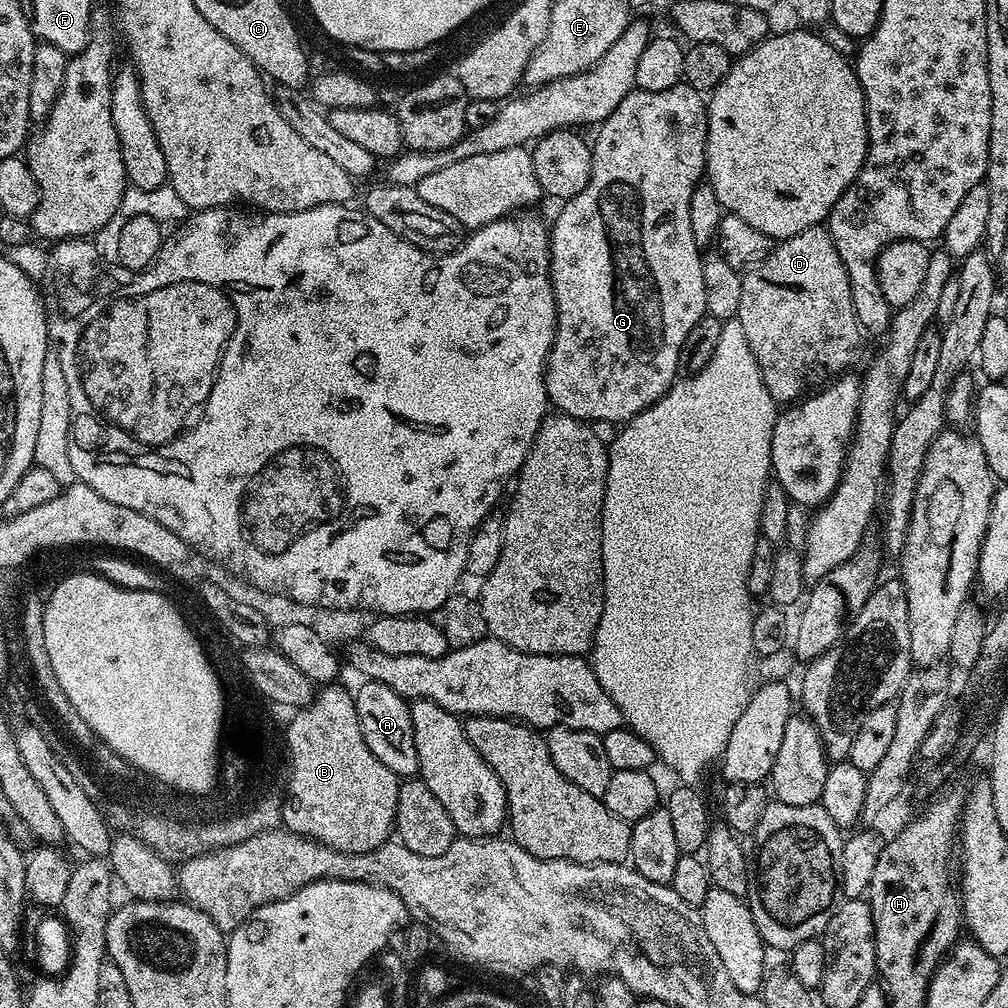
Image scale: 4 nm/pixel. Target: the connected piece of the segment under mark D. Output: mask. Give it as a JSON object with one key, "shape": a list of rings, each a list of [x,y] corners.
{"shape":[[[827,227],[807,228],[798,234],[789,236],[786,240],[779,241],[763,260],[753,264],[751,268],[743,273],[742,277],[741,305],[738,306],[735,319],[739,320],[742,330],[746,330],[746,342],[750,342],[750,350],[760,367],[762,382],[766,386],[766,390],[770,390],[773,400],[777,402],[783,402],[783,400],[788,400],[784,402],[799,401],[805,394],[819,389],[851,369],[848,367],[855,362],[856,355],[860,352],[862,329],[854,310],[854,302],[850,294],[850,278],[846,274],[846,266],[842,266],[842,258],[838,258],[838,250],[834,250],[834,242],[830,238]]]}

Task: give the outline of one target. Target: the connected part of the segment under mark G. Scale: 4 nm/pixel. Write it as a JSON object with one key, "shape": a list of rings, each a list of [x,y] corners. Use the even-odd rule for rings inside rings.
{"shape":[[[686,83],[675,84],[670,86],[670,90],[658,90],[657,92],[641,92],[633,90],[626,94],[626,98],[622,98],[619,104],[612,113],[605,119],[604,123],[595,129],[596,141],[591,141],[590,147],[592,150],[592,173],[590,174],[590,182],[586,182],[586,190],[582,190],[582,194],[578,194],[574,198],[563,201],[560,213],[556,216],[556,221],[551,221],[550,224],[550,239],[548,249],[552,255],[552,265],[550,266],[550,278],[552,279],[552,289],[554,290],[554,298],[556,299],[556,337],[552,343],[552,349],[548,355],[548,367],[544,370],[544,381],[546,382],[546,390],[548,391],[549,401],[553,405],[556,404],[561,413],[565,416],[572,416],[576,420],[585,422],[593,422],[598,419],[605,419],[617,426],[623,425],[629,420],[633,420],[642,410],[646,410],[654,402],[658,402],[658,398],[665,396],[678,376],[678,354],[682,350],[682,342],[686,342],[686,334],[690,334],[690,330],[694,330],[694,326],[707,313],[706,304],[706,282],[704,281],[704,265],[705,261],[700,260],[702,249],[694,242],[694,234],[690,234],[690,198],[694,194],[694,190],[705,179],[706,165],[706,146],[708,145],[708,105],[705,97],[698,91],[694,90]]]}

